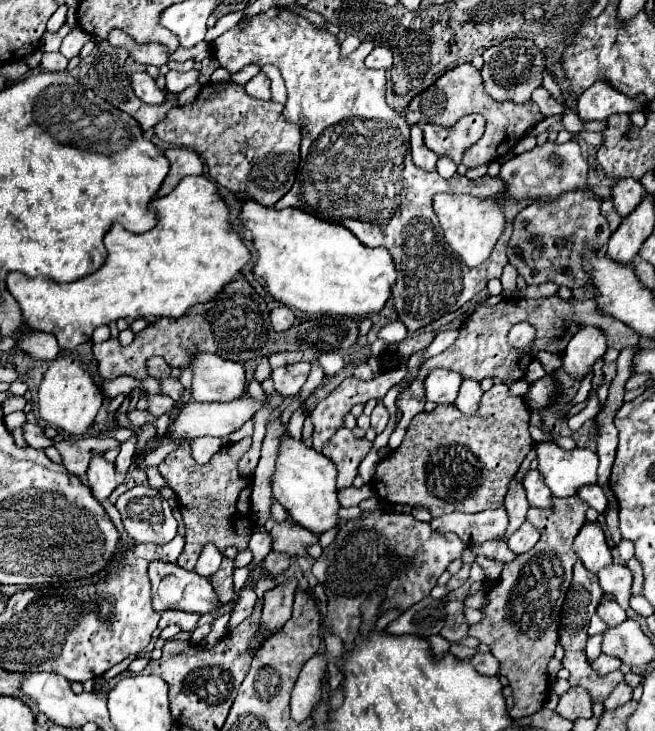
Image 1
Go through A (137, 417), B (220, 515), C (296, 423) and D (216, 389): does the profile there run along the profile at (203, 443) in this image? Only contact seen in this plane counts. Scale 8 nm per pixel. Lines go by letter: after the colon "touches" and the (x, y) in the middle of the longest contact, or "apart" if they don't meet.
A: apart
B: touches (199, 462)
C: apart
D: apart

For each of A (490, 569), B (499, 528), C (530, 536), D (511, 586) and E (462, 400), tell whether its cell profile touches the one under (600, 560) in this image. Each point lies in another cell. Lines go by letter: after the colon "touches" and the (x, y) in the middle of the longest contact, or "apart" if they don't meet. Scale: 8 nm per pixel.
A: apart
B: apart
C: apart
D: touches (574, 541)
E: apart

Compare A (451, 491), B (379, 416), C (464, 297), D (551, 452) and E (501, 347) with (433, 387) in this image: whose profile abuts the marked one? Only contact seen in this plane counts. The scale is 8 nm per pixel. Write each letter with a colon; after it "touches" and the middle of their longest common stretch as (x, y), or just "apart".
A: touches (445, 403)
B: apart
C: apart
D: apart
E: touches (442, 368)

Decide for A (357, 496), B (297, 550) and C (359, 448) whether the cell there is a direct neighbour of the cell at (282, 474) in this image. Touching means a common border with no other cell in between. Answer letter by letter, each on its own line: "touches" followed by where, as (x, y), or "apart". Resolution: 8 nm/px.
A: touches (338, 499)
B: touches (303, 527)
C: touches (334, 466)

